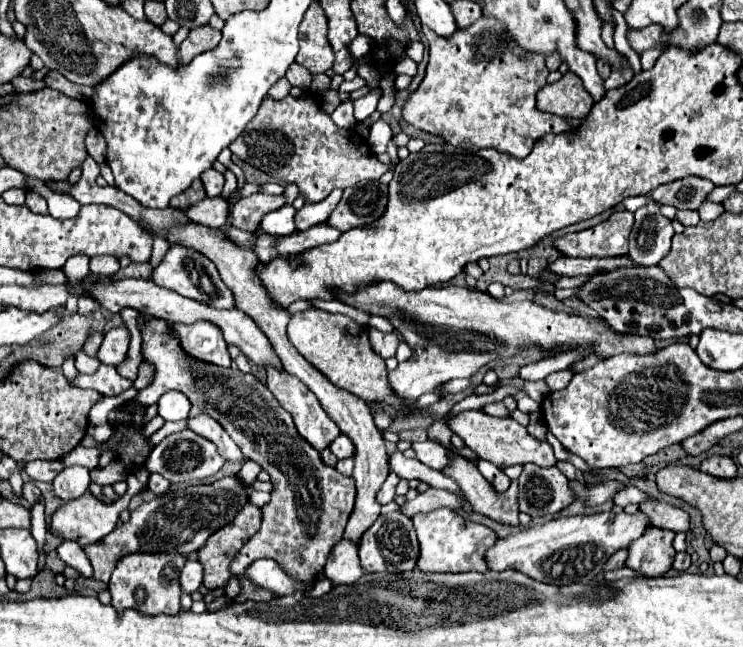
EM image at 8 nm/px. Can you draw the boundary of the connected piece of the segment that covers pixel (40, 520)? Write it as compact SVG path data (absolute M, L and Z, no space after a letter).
M43 500L38 501L31 509L32 525L31 534L35 539L39 552L39 571L42 571L45 567L46 556L43 550L46 534L47 524L45 521Z

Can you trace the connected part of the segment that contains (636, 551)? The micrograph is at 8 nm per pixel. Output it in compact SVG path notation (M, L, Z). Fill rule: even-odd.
M651 526L641 538L629 546L627 568L639 572L639 576L663 576L671 570L673 564L673 530L663 530Z

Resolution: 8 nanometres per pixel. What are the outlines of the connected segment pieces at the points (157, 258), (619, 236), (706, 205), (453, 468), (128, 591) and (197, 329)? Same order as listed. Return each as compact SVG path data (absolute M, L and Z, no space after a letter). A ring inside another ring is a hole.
M153 238L155 242L153 242L153 256L151 256L151 268L157 268L157 264L161 264L161 260L165 258L165 254L167 254L167 250L169 250L169 246L165 246L163 244L163 238Z
M613 212L605 222L575 232L565 234L553 242L553 248L561 256L625 256L627 254L627 240L633 228L633 214Z
M703 202L701 208L697 210L699 212L699 218L703 222L711 222L715 220L717 216L721 216L725 210L723 210L723 204L715 204L715 202Z
M453 454L451 464L445 468L445 474L453 478L467 500L471 502L473 510L507 526L519 526L519 510L517 510L517 480L511 480L507 492L499 494L491 488L491 484L481 476L481 472L469 464L467 458Z
M193 552L187 556L177 556L177 554L157 553L157 554L129 554L123 556L109 580L109 592L111 592L111 604L117 608L117 614L137 608L137 612L145 612L147 616L157 616L157 614L169 614L175 616L181 612L181 584L179 584L179 572L183 564L189 560L198 560L198 553Z
M171 324L171 328L173 332L177 332L177 336L181 336L181 346L185 346L185 352L189 352L191 356L205 360L207 364L217 364L225 368L231 366L227 344L221 336L221 330L215 324Z

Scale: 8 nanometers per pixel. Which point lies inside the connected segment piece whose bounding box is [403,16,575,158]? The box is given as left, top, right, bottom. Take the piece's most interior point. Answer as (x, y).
(479, 91)

